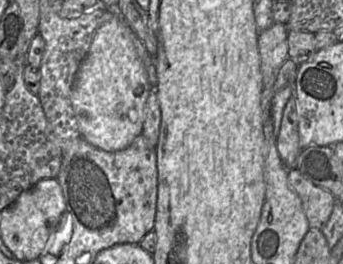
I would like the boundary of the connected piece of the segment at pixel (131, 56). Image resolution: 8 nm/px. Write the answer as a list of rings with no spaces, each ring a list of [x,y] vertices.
[[[113,16],[100,25],[72,86],[71,104],[80,136],[108,152],[125,149],[142,134],[151,87],[134,39],[134,32],[120,16]]]

